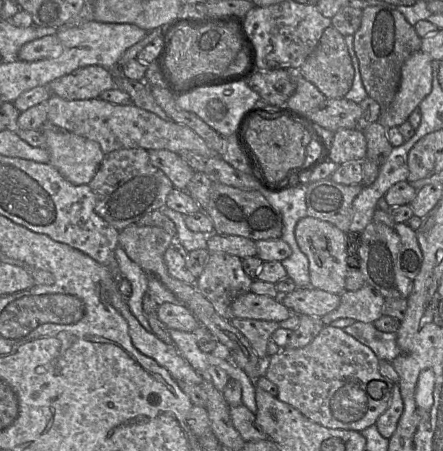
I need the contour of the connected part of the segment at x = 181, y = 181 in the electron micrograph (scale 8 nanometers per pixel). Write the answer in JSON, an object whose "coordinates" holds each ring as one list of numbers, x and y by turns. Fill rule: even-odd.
{"coordinates":[[165,149,149,150,148,153,151,163,166,174,174,188,187,188,195,171,178,154]]}

